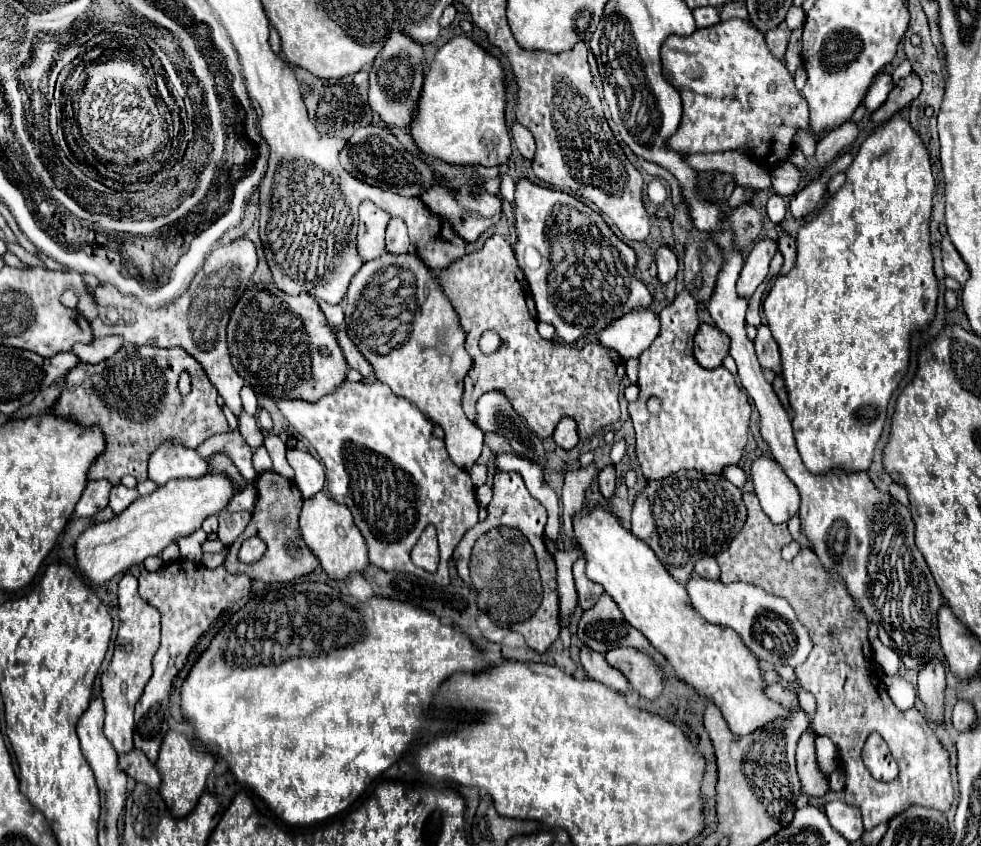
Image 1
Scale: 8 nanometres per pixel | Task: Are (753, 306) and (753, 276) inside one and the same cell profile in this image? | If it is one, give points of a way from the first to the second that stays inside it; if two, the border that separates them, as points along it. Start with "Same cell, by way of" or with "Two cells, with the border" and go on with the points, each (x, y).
Two cells, with the border (748, 299), (751, 298), (751, 295), (754, 295), (754, 292), (758, 289), (758, 286), (761, 286), (766, 280), (768, 280)

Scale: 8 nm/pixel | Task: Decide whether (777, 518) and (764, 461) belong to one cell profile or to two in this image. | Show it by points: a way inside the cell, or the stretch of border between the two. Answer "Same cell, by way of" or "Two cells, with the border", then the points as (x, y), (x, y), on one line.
Same cell, by way of (774, 505)

